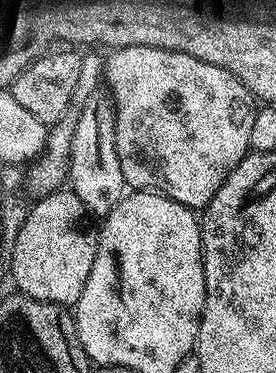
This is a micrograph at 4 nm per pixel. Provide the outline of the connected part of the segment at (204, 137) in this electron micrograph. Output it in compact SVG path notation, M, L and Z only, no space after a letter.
M129 46L116 48L105 60L105 86L111 91L109 100L115 111L115 138L117 158L120 159L121 172L124 174L126 187L140 192L160 192L162 196L173 198L192 210L202 210L221 190L225 178L229 178L232 170L246 158L251 151L249 134L253 130L253 118L257 111L257 101L247 87L233 74L221 70L221 66L209 66L209 62L201 62L201 58L189 58L189 54L161 50L153 46Z

